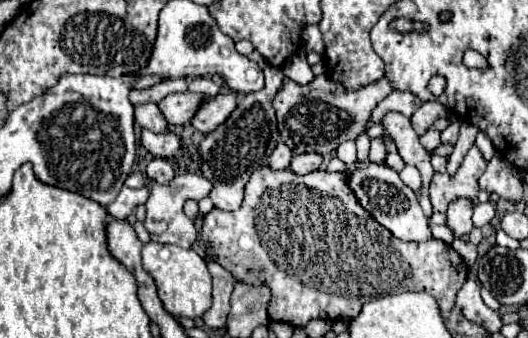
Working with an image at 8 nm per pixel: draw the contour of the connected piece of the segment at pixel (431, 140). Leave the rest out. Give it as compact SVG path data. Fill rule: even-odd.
M430 127L424 135L420 135L420 143L424 149L434 149L436 145L440 145L440 133L434 127Z

